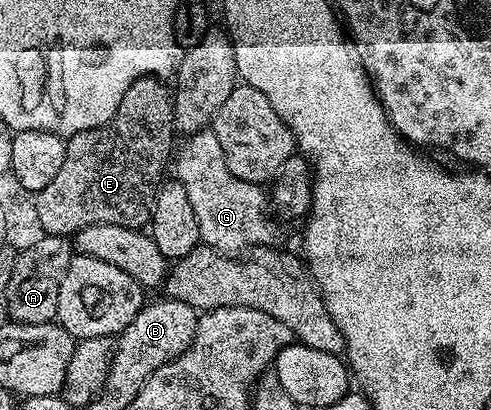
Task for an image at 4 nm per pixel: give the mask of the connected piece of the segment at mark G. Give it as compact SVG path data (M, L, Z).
M213 129L185 136L177 148L172 171L173 167L175 173L178 174L175 175L176 181L184 185L184 190L188 192L188 202L196 212L196 221L200 225L200 237L205 246L211 247L213 251L219 251L221 255L238 257L243 253L250 253L255 249L262 249L273 244L270 242L277 237L278 227L270 220L267 192L259 184L240 181L240 177L236 177L232 169L228 169L228 161L224 161L224 149L220 149L220 141L216 141L216 133Z

